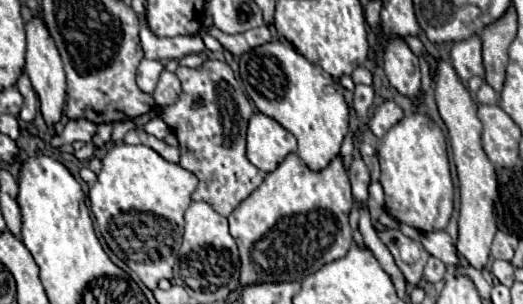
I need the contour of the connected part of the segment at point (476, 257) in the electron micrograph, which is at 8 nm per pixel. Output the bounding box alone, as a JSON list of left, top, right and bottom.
[435,58,497,270]

